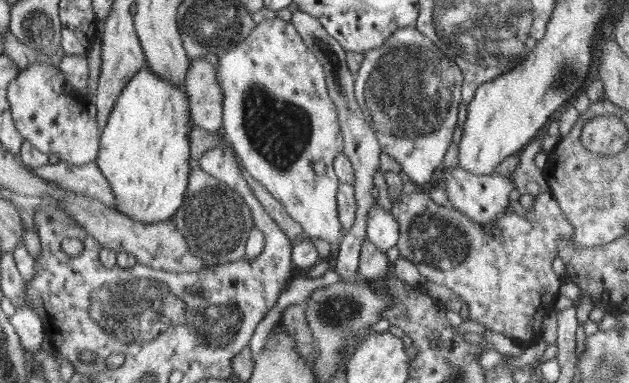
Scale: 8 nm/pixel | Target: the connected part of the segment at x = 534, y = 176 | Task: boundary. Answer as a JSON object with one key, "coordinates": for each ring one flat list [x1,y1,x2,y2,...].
{"coordinates":[[543,128,541,136,537,136,537,139,520,154,520,165,514,172,513,181,521,195,531,194,531,196,535,197,543,191,549,190,549,184,544,178,543,171,536,166,534,161,534,158,541,151,543,140,547,136,548,132]]}

